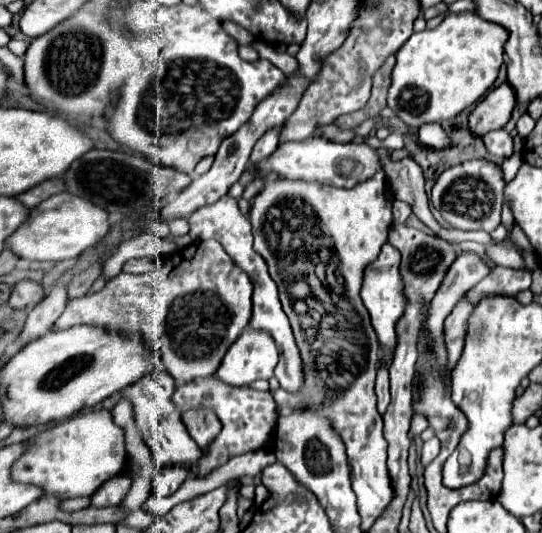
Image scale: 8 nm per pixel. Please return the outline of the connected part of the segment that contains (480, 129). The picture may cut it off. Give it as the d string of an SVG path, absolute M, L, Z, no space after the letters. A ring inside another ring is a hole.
M509 82L493 88L485 98L477 104L477 108L469 116L469 128L475 134L487 134L491 130L503 128L515 110L515 90L511 90Z

